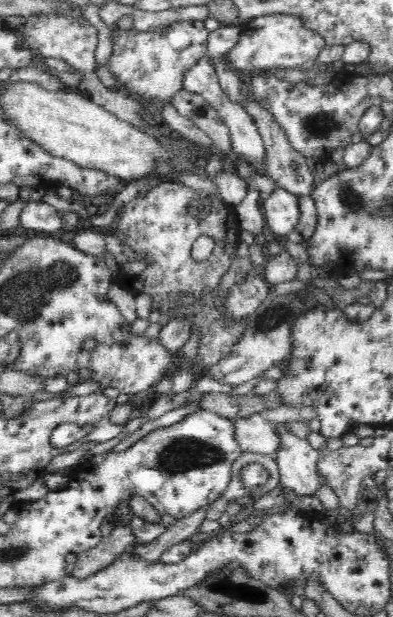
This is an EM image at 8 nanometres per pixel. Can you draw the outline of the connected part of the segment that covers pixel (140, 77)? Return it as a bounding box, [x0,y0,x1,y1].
[108,20,208,104]

